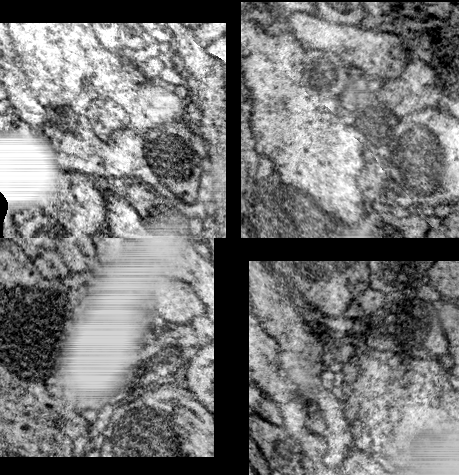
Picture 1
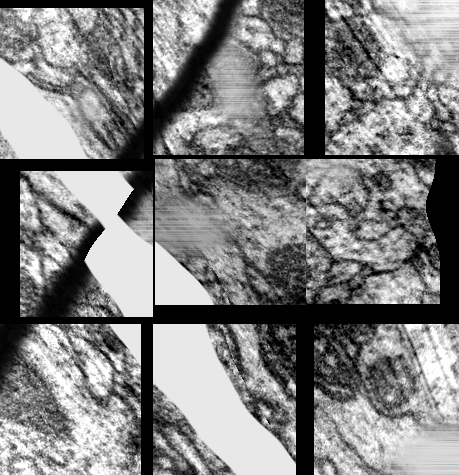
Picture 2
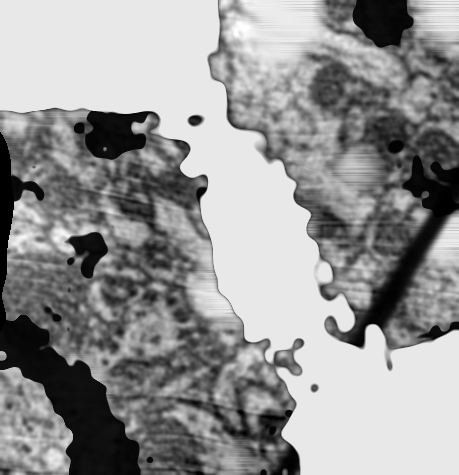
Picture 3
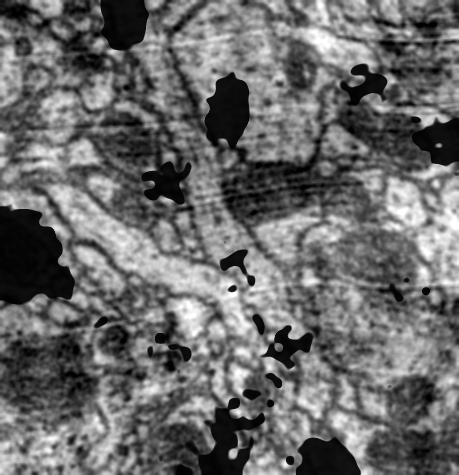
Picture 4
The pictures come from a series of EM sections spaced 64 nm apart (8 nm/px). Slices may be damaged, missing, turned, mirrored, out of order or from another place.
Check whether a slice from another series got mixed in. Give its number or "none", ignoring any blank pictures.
none

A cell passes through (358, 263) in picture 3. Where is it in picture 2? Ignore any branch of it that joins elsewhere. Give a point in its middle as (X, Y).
(220, 138)

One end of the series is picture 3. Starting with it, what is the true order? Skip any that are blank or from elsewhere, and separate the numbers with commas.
3, 1, 4, 2

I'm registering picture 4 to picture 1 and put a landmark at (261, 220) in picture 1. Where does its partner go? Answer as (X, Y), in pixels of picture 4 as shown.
(226, 204)

